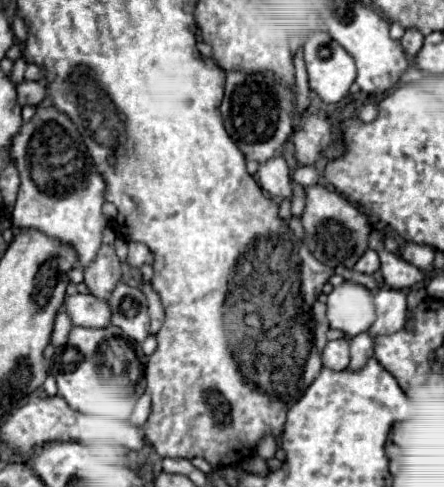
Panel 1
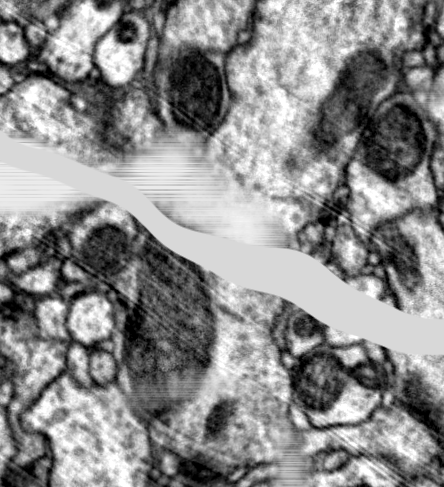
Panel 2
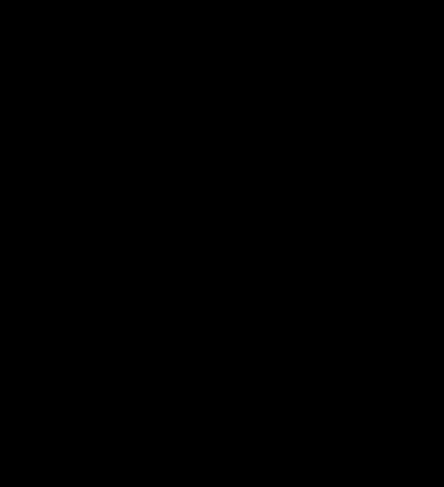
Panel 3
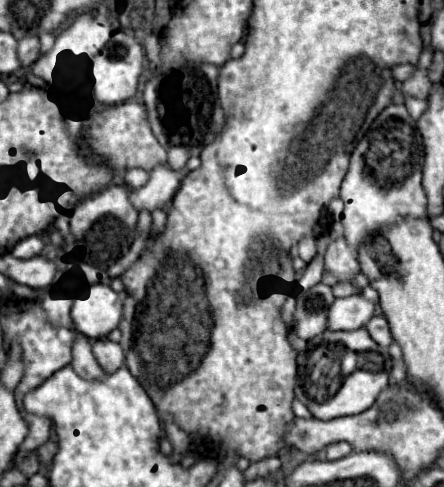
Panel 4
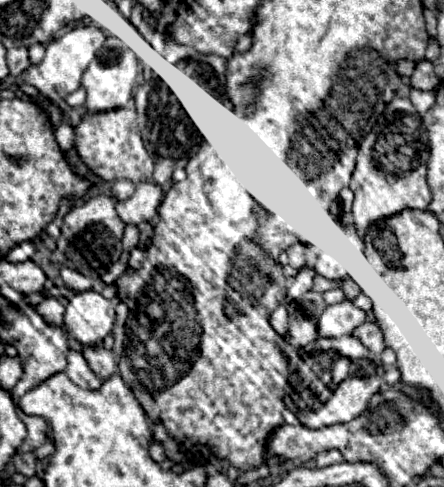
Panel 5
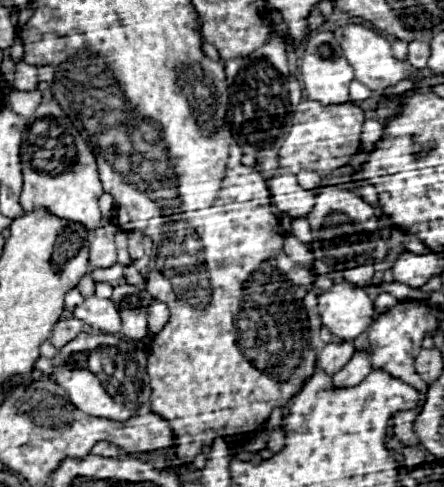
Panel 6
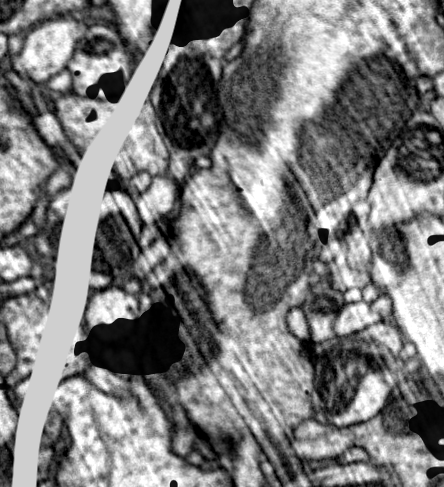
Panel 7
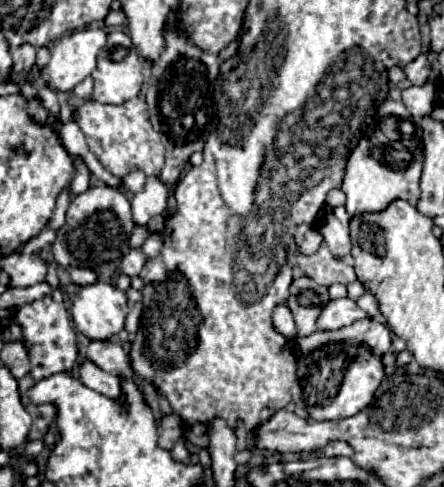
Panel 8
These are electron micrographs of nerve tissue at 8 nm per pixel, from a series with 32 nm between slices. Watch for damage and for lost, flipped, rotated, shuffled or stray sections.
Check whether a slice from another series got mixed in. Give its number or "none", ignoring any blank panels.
none

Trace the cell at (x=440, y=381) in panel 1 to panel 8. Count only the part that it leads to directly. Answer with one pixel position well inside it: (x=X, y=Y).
(x=14, y=357)

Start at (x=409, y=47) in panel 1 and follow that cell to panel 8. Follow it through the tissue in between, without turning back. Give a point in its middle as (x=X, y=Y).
(x=23, y=57)

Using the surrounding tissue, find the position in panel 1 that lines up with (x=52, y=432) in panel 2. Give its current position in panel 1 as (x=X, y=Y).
(x=385, y=419)

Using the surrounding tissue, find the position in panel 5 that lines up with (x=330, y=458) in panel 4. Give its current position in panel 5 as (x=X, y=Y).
(x=320, y=466)

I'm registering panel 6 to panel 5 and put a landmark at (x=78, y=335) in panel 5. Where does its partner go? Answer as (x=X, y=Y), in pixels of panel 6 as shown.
(x=358, y=329)

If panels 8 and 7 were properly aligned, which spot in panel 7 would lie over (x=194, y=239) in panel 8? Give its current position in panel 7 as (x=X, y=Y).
(x=204, y=243)

